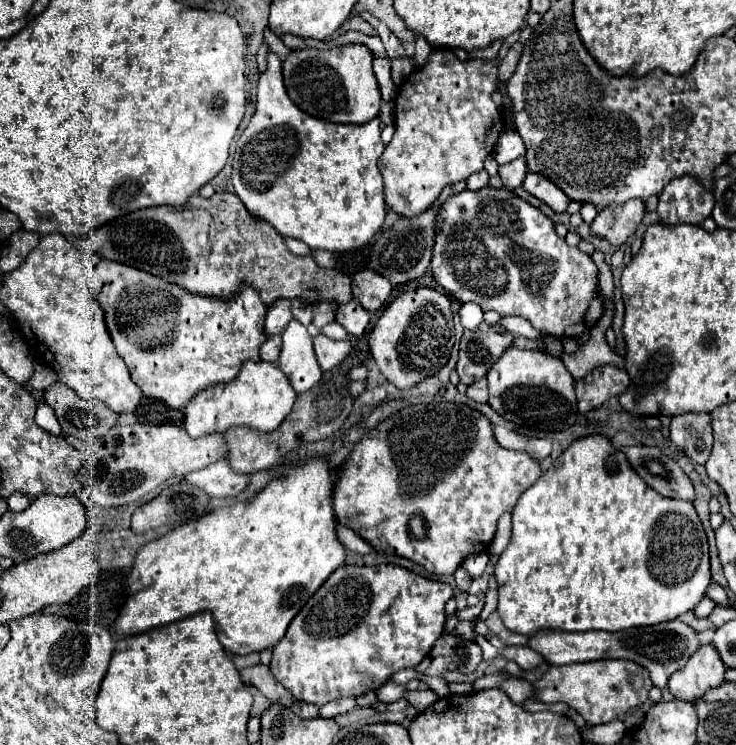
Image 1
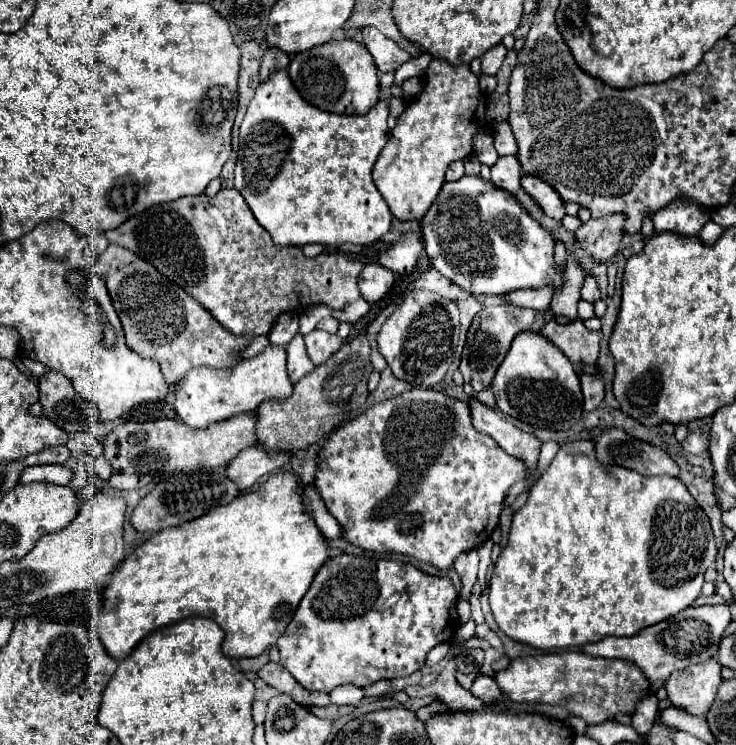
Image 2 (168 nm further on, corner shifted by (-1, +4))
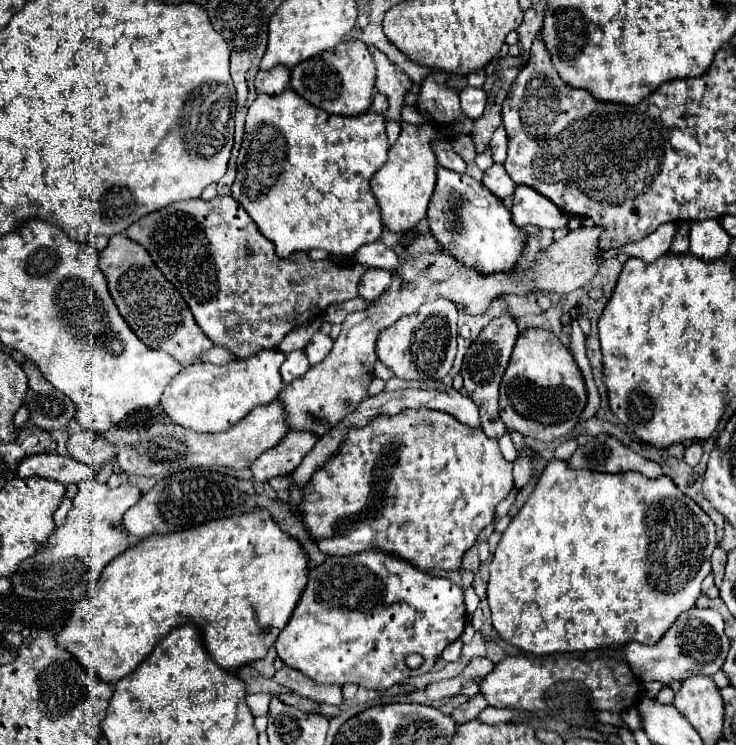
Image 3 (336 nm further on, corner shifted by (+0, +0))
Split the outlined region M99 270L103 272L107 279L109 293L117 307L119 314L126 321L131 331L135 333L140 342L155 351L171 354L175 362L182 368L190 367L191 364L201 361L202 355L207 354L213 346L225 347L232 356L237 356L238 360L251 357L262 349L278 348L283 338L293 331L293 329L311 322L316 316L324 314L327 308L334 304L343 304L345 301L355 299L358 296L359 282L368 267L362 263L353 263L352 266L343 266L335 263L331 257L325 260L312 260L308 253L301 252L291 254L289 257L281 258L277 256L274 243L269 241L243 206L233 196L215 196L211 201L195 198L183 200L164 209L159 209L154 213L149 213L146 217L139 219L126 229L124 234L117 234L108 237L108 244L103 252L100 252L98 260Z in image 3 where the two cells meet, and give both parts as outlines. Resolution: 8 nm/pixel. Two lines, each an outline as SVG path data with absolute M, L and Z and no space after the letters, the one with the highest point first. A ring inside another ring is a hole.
M215 196L211 201L195 198L173 203L133 223L124 236L148 251L154 264L187 302L202 333L207 334L214 346L225 347L238 360L251 357L262 349L278 348L293 329L323 315L331 305L355 299L361 277L368 269L357 262L349 267L343 266L335 263L331 257L312 260L307 252L278 257L274 243L259 231L233 196Z
M124 234L108 237L108 244L100 252L99 270L107 279L109 293L119 314L140 342L155 351L171 354L182 368L201 361L214 343L202 333L195 316L183 296L154 264L148 251L131 242Z

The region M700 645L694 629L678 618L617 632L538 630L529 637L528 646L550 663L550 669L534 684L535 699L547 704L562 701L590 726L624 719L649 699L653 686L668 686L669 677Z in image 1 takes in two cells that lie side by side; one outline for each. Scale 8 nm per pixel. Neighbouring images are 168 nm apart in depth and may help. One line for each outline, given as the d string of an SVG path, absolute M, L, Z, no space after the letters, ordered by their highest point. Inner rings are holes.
M676 618L656 625L634 627L624 631L608 632L591 630L569 632L563 630L538 630L528 640L529 648L542 655L550 666L568 663L591 662L599 659L627 659L643 666L650 673L653 686L663 689L675 671L682 669L690 655L700 647L694 629Z
M599 659L591 662L550 666L547 673L534 684L535 699L554 704L562 701L594 726L624 719L649 699L653 687L650 673L643 666L627 659Z

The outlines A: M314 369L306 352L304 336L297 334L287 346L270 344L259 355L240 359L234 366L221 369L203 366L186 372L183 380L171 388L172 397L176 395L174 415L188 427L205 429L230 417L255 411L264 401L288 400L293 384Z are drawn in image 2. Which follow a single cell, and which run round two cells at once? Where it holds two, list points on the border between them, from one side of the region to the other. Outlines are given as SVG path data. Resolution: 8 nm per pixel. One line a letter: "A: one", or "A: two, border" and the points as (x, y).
A: two, border (285, 346), (286, 373), (293, 383)

